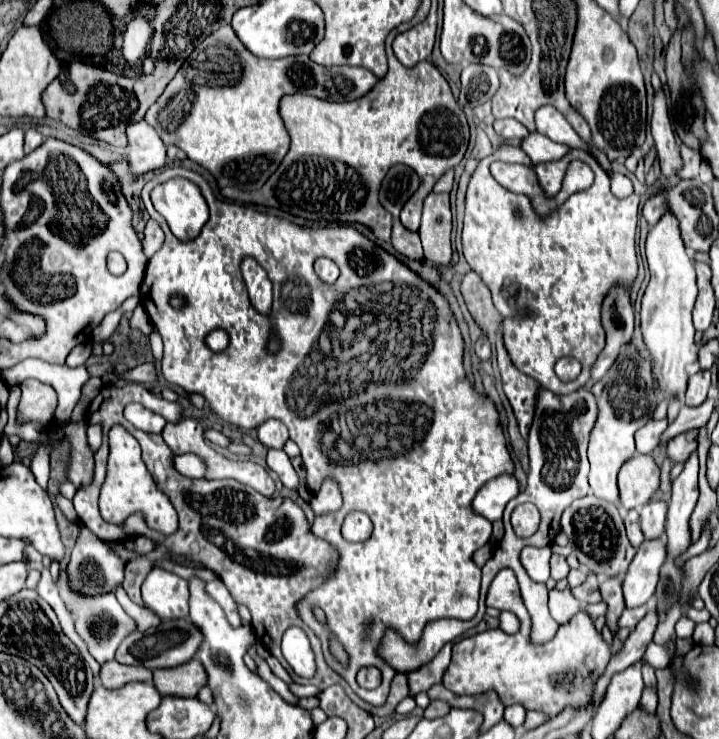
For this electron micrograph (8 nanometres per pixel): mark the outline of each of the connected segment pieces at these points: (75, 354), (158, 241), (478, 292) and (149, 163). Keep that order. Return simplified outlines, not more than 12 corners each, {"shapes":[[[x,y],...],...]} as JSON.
{"shapes":[[[91,343],[77,345],[69,357],[69,367],[85,365],[91,357]],[[155,219],[145,227],[143,251],[151,257],[163,245],[163,231]],[[475,271],[461,283],[467,309],[481,331],[493,335],[501,315]],[[145,119],[127,127],[133,177],[165,165],[167,147]]]}

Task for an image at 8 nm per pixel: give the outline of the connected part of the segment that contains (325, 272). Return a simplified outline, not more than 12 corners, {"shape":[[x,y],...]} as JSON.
{"shape":[[331,259],[315,261],[315,273],[325,283],[335,283],[339,267]]}

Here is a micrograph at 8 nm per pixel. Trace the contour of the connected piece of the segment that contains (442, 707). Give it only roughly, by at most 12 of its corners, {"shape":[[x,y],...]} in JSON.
{"shape":[[433,699],[425,709],[425,719],[445,717],[451,705]]}

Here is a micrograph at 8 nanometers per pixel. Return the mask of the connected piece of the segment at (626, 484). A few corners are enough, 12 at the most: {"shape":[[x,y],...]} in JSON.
{"shape":[[651,455],[631,457],[621,471],[621,503],[643,507],[659,489]]}

